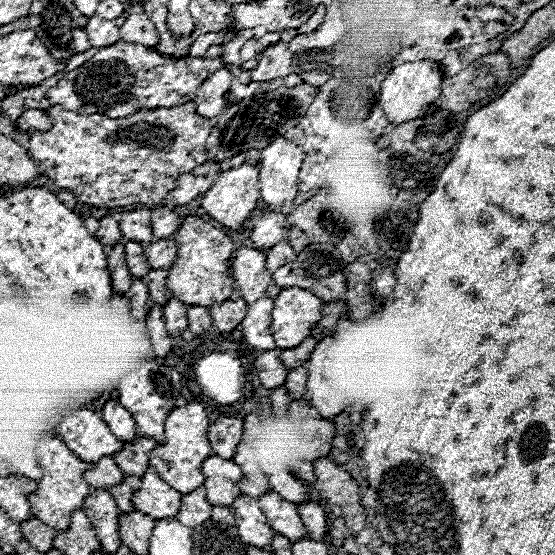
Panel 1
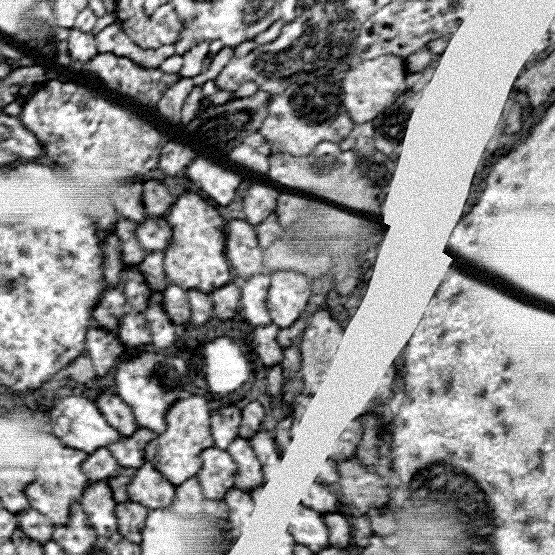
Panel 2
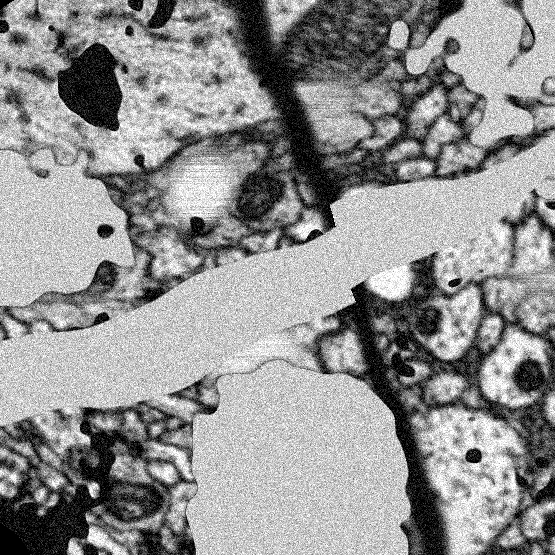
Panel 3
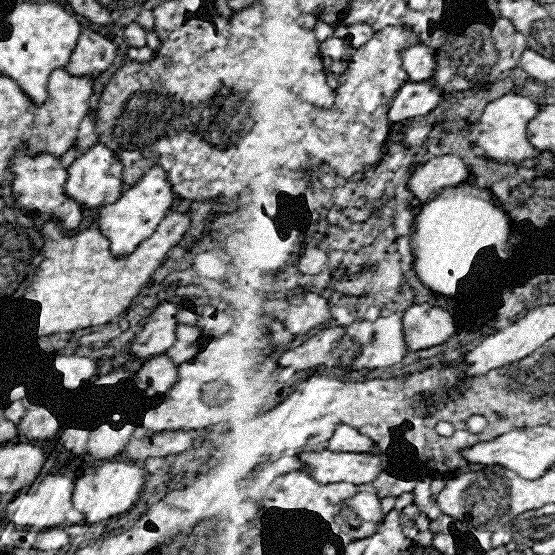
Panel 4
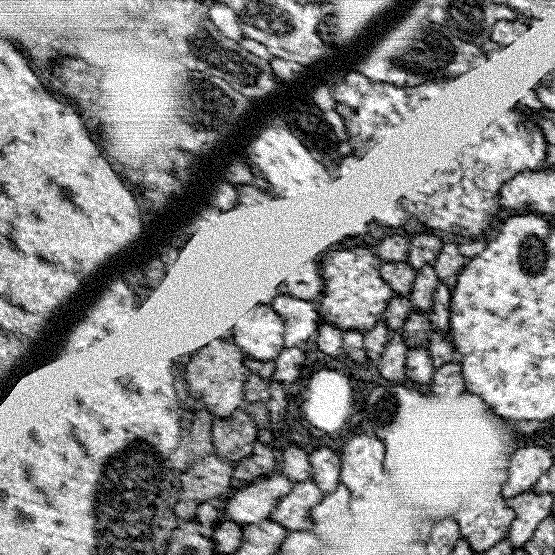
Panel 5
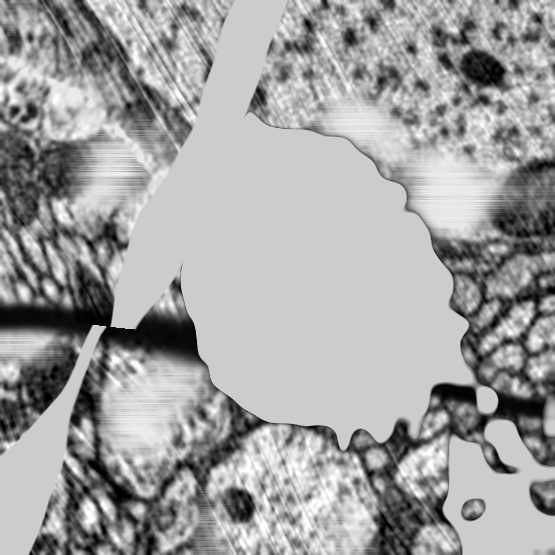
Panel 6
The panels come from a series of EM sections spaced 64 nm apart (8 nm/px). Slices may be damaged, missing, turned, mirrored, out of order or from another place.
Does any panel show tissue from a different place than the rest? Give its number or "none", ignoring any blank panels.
4

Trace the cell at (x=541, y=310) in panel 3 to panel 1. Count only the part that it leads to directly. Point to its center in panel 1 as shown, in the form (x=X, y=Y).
(x=104, y=474)

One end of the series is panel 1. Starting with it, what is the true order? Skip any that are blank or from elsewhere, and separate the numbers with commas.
1, 2, 6, 5, 3

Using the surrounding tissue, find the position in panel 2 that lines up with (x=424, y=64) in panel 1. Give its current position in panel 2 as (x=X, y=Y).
(x=385, y=62)

